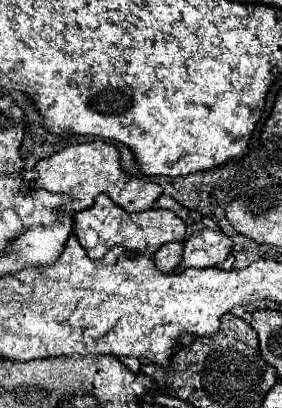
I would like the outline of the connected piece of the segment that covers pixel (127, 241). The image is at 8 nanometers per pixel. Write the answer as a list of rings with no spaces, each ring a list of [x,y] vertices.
[[[98,195],[90,209],[74,213],[74,233],[90,259],[102,259],[106,251],[110,251],[110,247],[114,245],[122,245],[132,253],[154,255],[164,243],[172,243],[172,241],[182,243],[186,237],[186,225],[180,217],[176,217],[168,209],[148,209],[144,213],[126,213],[122,207],[114,205],[110,197]]]

